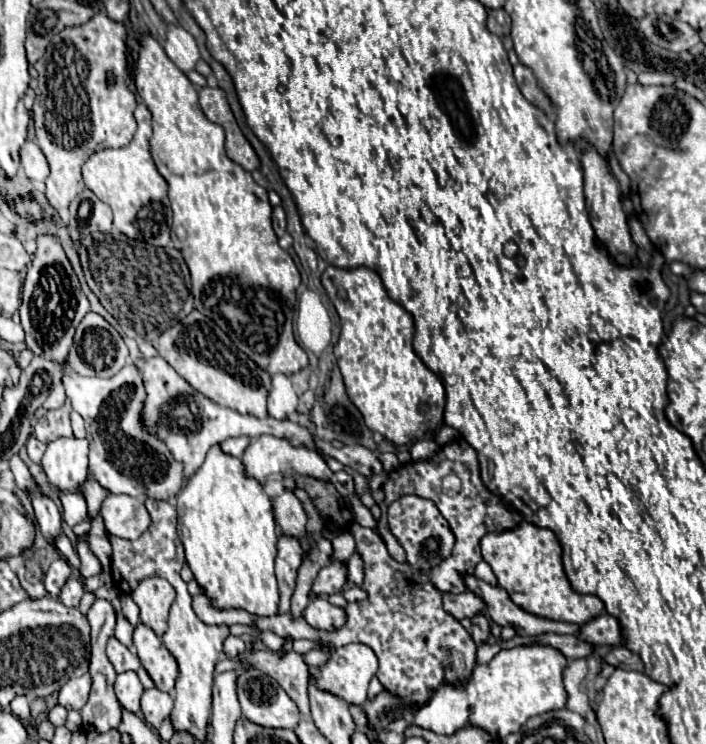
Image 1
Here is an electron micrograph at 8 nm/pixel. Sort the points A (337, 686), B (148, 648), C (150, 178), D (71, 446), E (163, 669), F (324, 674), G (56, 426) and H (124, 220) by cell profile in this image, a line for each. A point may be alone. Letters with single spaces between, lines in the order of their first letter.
A F
B E
C H
D
G

